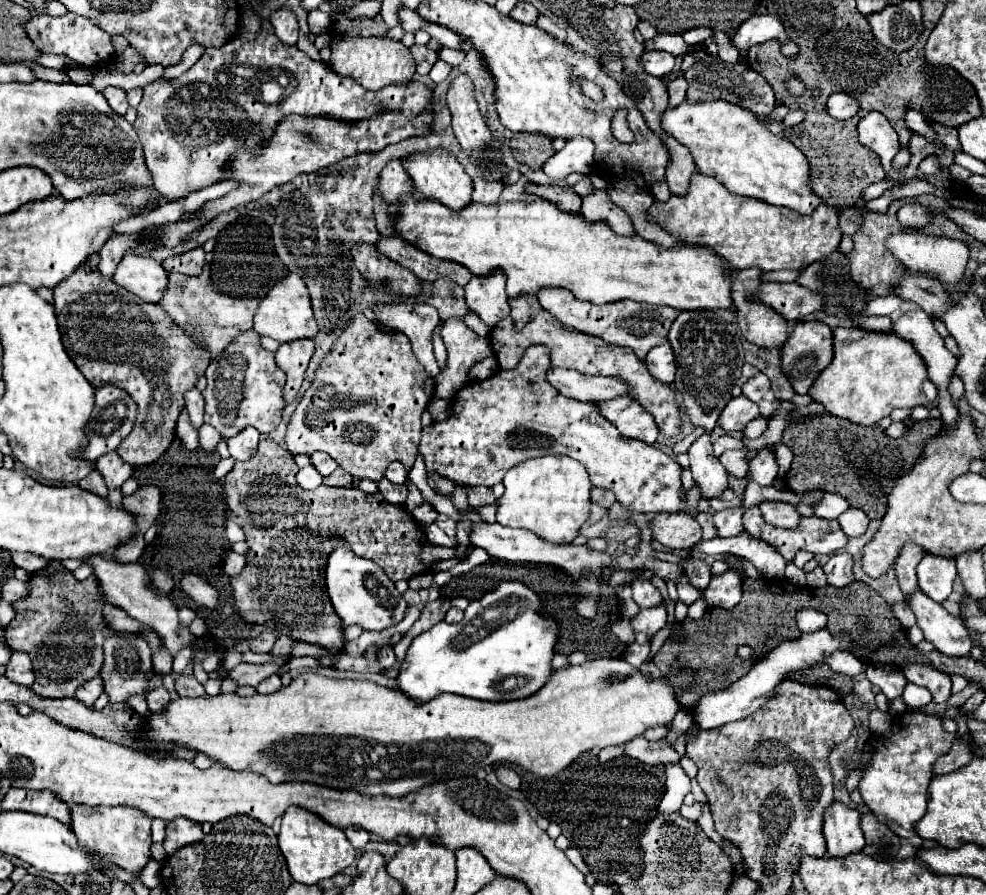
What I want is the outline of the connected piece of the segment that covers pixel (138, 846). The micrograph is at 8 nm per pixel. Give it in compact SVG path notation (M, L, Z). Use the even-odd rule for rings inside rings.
M75 806L71 808L73 816L73 832L77 836L77 842L87 852L95 852L97 856L103 856L111 864L129 870L139 872L145 868L145 864L151 860L151 820L147 816L139 816L133 808L127 806Z

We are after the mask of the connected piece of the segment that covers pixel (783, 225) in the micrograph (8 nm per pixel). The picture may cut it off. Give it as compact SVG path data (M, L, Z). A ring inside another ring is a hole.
M699 172L691 176L685 196L671 194L669 202L653 204L647 210L647 220L657 222L671 236L679 236L689 244L715 250L735 268L759 268L765 272L781 268L801 270L835 252L841 242L839 212L827 204L821 204L811 216L801 216L789 208L733 194L719 180Z

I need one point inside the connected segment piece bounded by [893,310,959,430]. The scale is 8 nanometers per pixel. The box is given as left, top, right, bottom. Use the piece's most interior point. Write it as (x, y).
(916, 327)

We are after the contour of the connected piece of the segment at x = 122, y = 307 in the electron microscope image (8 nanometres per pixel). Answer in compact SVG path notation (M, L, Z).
M81 264L69 278L53 288L53 306L59 320L59 332L69 358L79 372L95 386L115 384L125 390L137 402L137 418L129 436L119 444L117 454L131 466L153 464L173 442L177 418L185 406L183 394L191 390L211 362L207 350L203 350L187 332L183 332L167 312L157 304L147 304L139 296L115 284L111 278L103 278L97 268Z

